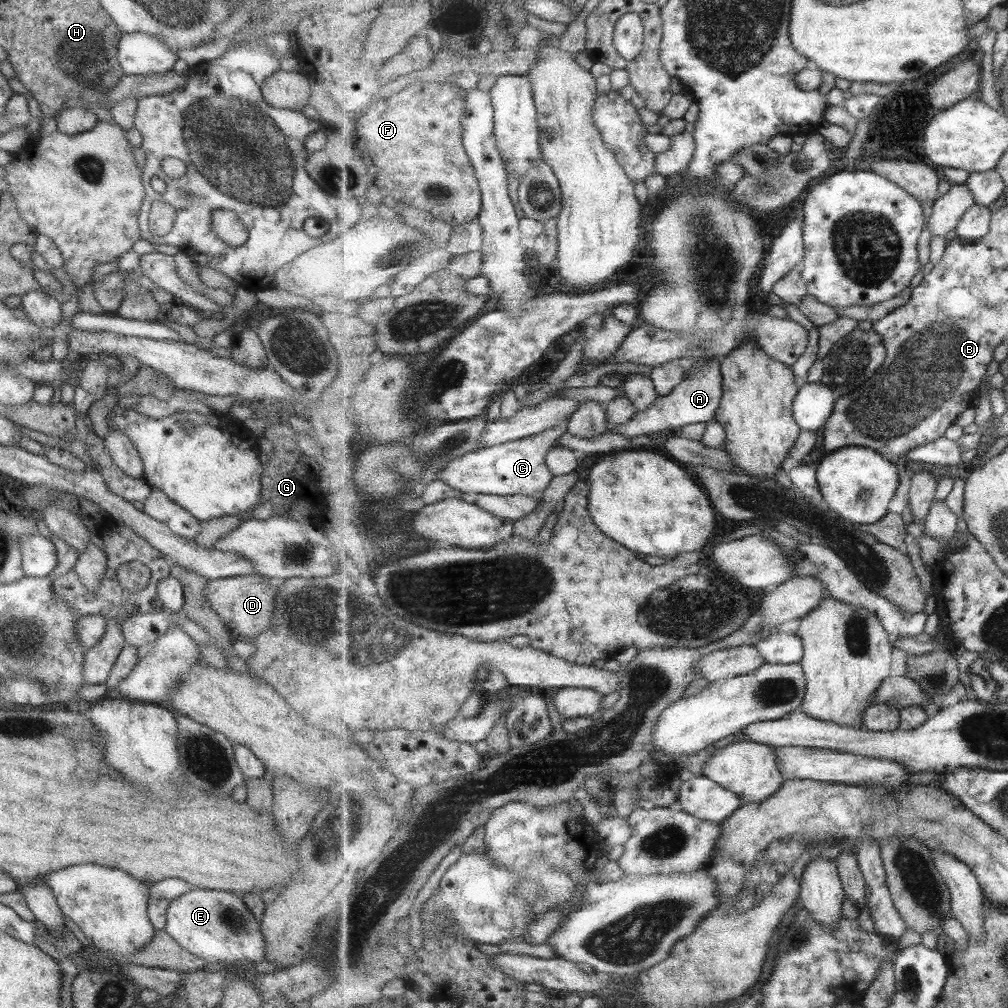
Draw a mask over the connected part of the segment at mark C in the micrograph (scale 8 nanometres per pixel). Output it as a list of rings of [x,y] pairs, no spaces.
[[[570,418],[556,428],[544,430],[536,436],[528,436],[519,441],[510,441],[503,445],[484,447],[456,458],[444,465],[440,471],[440,480],[458,489],[467,496],[494,494],[510,496],[517,494],[542,496],[556,478],[548,466],[548,453],[556,447],[558,438],[562,438],[570,430]]]

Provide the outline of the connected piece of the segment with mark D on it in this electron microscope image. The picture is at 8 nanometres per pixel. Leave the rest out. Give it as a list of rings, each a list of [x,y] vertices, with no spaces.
[[[255,572],[253,575],[209,579],[208,586],[204,588],[204,595],[230,631],[237,637],[247,640],[267,630],[272,624],[278,585],[279,581],[275,578],[270,579]]]

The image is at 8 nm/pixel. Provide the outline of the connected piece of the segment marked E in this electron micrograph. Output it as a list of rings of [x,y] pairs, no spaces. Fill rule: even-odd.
[[[196,887],[174,898],[168,906],[164,930],[182,948],[210,964],[247,965],[262,962],[266,954],[261,919],[250,911],[242,896],[228,891]]]

